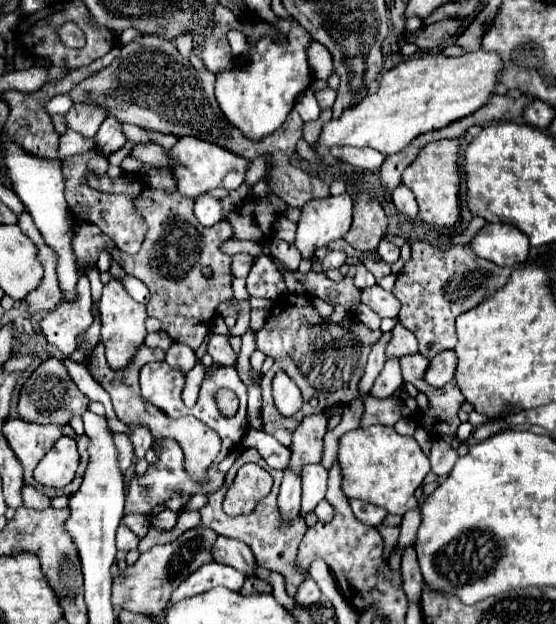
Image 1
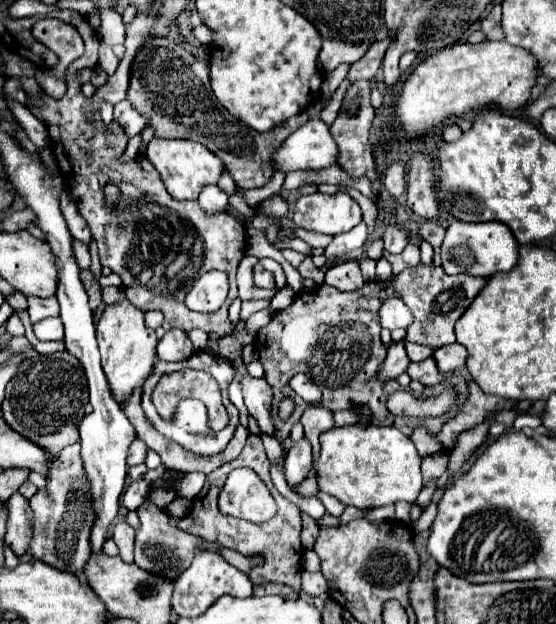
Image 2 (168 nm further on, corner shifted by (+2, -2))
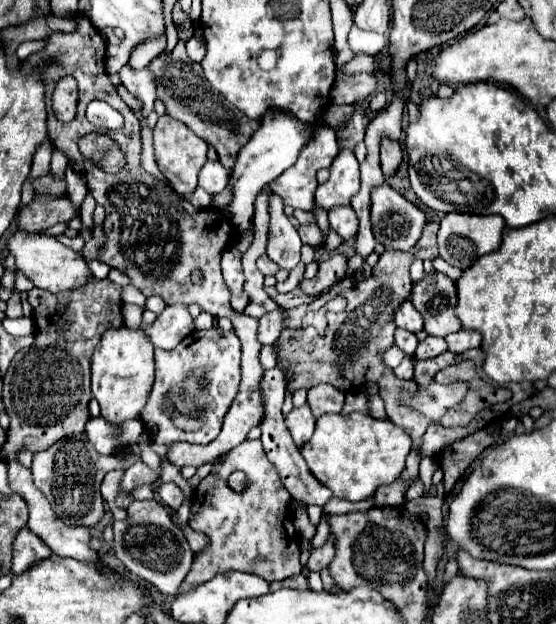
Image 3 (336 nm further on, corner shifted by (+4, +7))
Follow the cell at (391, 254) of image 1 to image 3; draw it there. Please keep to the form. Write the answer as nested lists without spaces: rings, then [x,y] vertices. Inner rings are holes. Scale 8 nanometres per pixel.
[[[382,184],[374,190],[372,196],[372,230],[374,238],[392,250],[412,248],[424,224],[428,222],[426,214],[418,210],[412,202],[392,190],[388,184]]]

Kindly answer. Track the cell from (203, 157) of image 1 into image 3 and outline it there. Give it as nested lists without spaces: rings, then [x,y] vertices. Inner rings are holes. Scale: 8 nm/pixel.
[[[160,116],[154,128],[154,152],[156,152],[156,164],[160,172],[166,176],[170,186],[180,194],[180,196],[190,196],[194,188],[198,186],[198,172],[206,164],[206,152],[208,152],[208,142],[198,138],[192,130],[184,128],[178,120],[170,116]]]

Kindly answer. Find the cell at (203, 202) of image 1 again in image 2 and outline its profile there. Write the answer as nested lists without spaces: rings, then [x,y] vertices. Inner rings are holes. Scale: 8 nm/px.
[[[206,185],[198,197],[198,203],[208,213],[220,213],[226,207],[226,193],[218,185]]]

